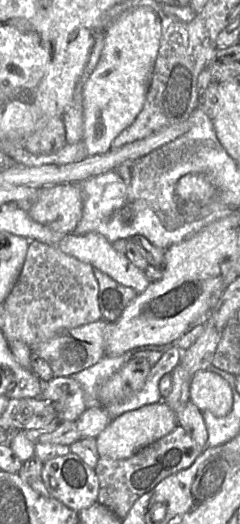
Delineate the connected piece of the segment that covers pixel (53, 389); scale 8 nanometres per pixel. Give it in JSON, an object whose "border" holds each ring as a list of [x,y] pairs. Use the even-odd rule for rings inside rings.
{"border":[[[71,376],[53,377],[43,383],[41,398],[55,409],[63,421],[76,421],[87,409],[80,384]]]}

